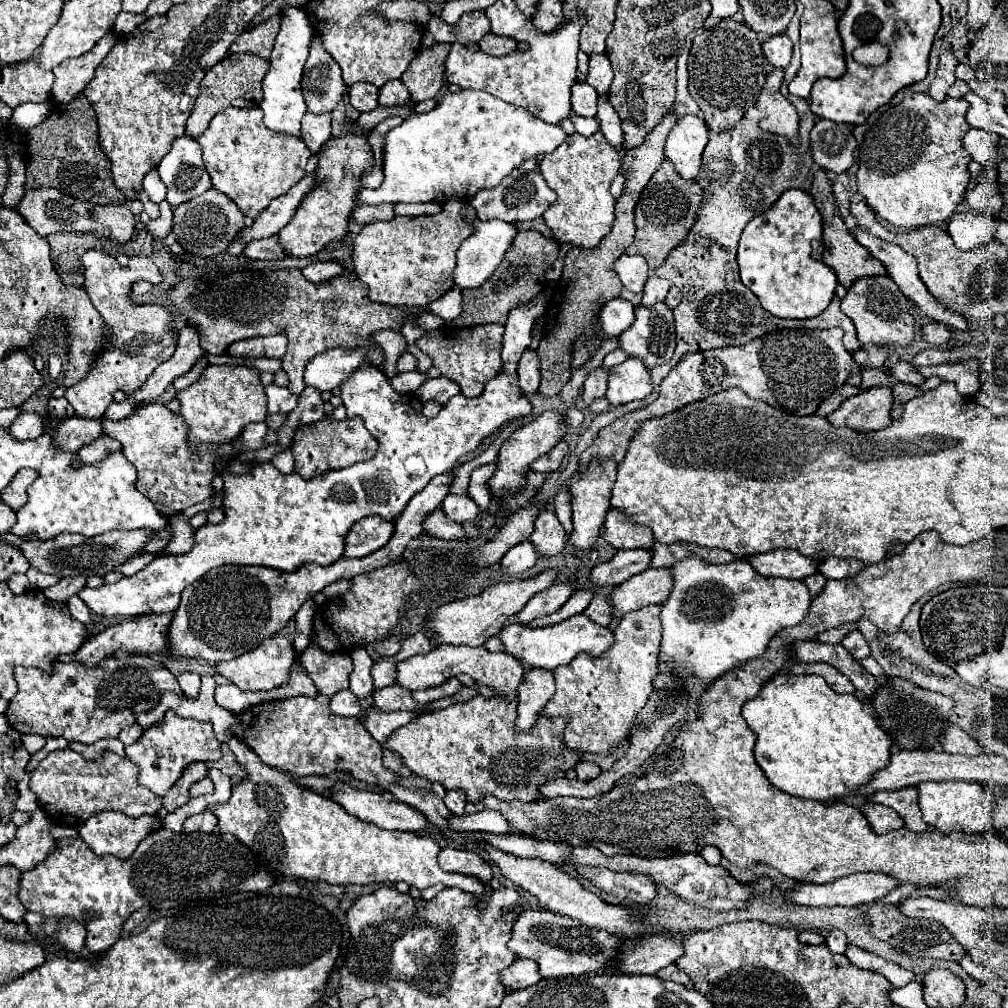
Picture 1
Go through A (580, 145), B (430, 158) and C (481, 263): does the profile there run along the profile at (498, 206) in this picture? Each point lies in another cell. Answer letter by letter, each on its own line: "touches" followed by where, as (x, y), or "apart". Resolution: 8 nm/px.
A: touches (550, 188)
B: touches (496, 185)
C: touches (491, 218)

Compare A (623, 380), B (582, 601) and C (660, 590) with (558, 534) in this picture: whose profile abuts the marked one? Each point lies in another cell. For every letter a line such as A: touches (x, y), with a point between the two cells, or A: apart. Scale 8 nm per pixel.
A: apart
B: apart
C: apart

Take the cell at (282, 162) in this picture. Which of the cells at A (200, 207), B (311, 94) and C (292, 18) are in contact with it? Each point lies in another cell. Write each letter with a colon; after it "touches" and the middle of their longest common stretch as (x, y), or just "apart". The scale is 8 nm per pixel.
A: touches (230, 198)
B: apart
C: touches (271, 128)

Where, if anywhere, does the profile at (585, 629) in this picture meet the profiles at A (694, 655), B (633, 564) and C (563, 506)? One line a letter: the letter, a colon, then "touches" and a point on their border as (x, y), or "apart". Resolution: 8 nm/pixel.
A: apart
B: apart
C: apart

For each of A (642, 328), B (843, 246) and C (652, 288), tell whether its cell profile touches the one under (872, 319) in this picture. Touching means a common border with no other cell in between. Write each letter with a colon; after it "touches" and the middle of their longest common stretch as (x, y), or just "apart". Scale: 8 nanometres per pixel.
A: apart
B: touches (865, 276)
C: apart

